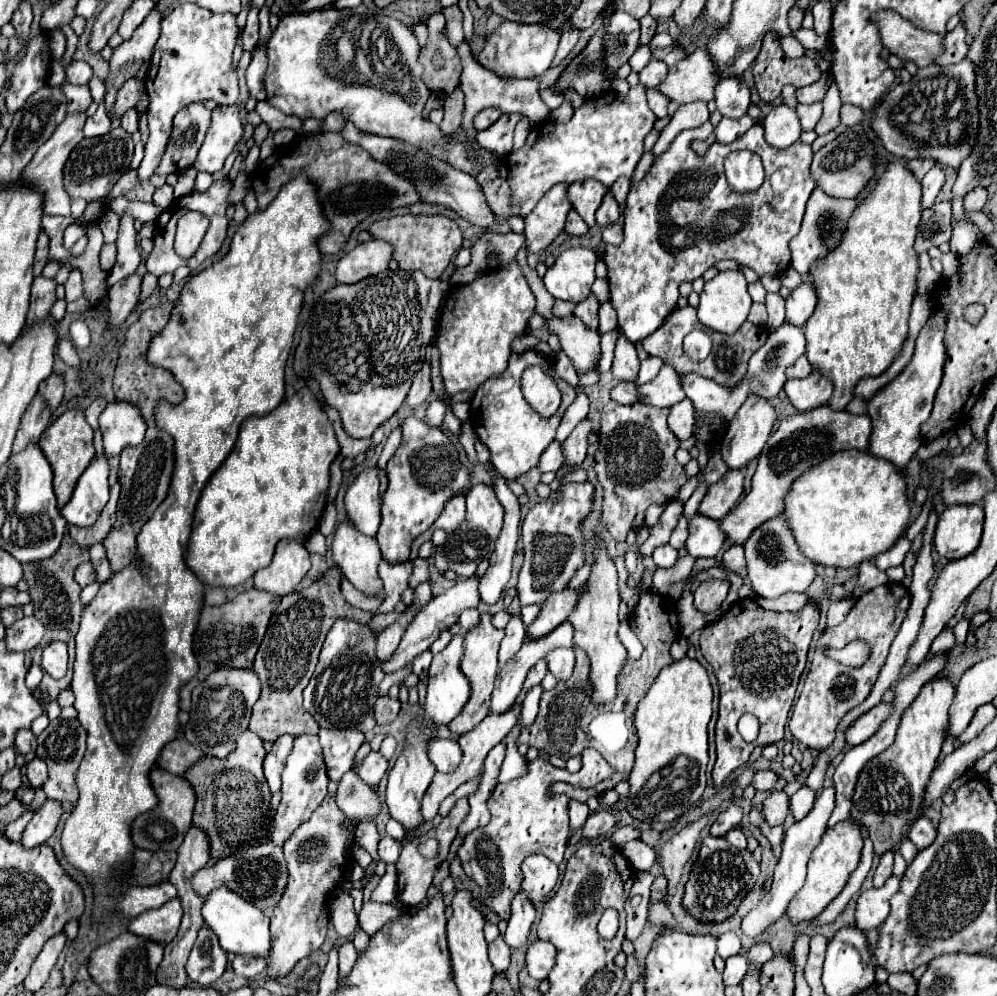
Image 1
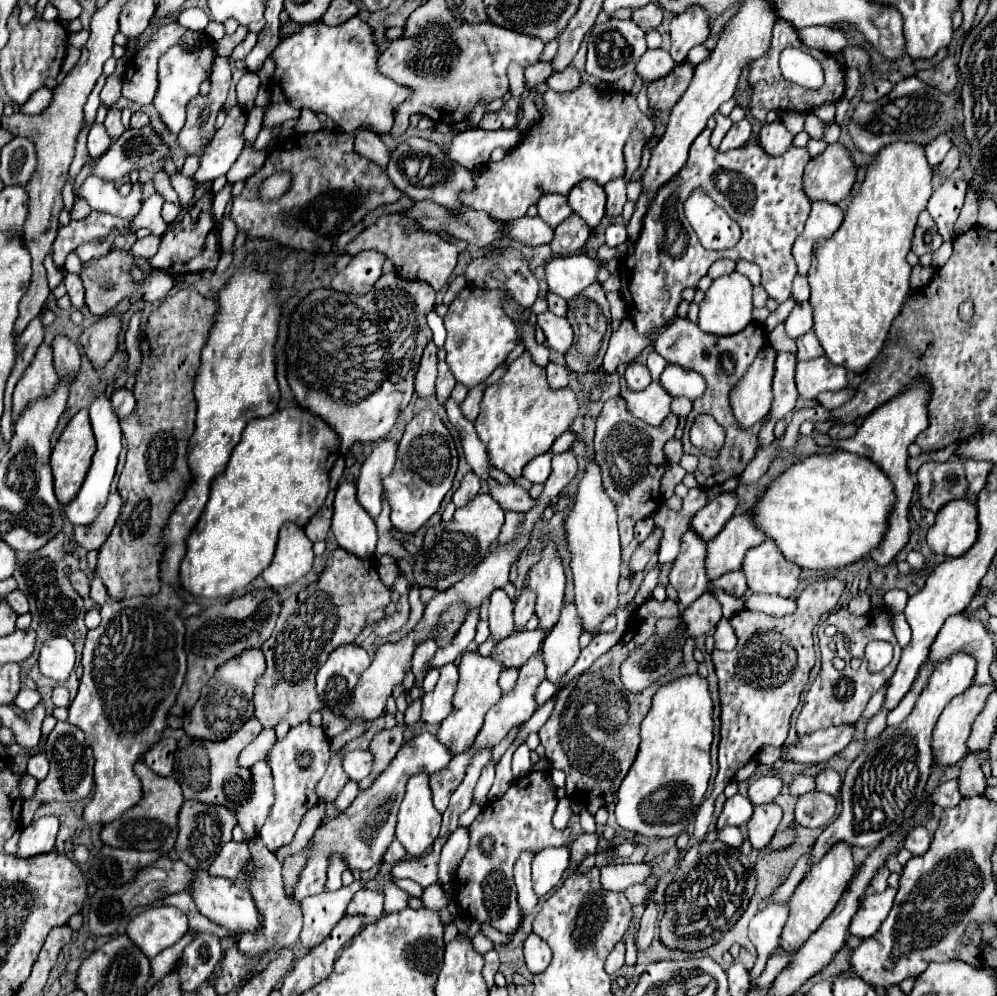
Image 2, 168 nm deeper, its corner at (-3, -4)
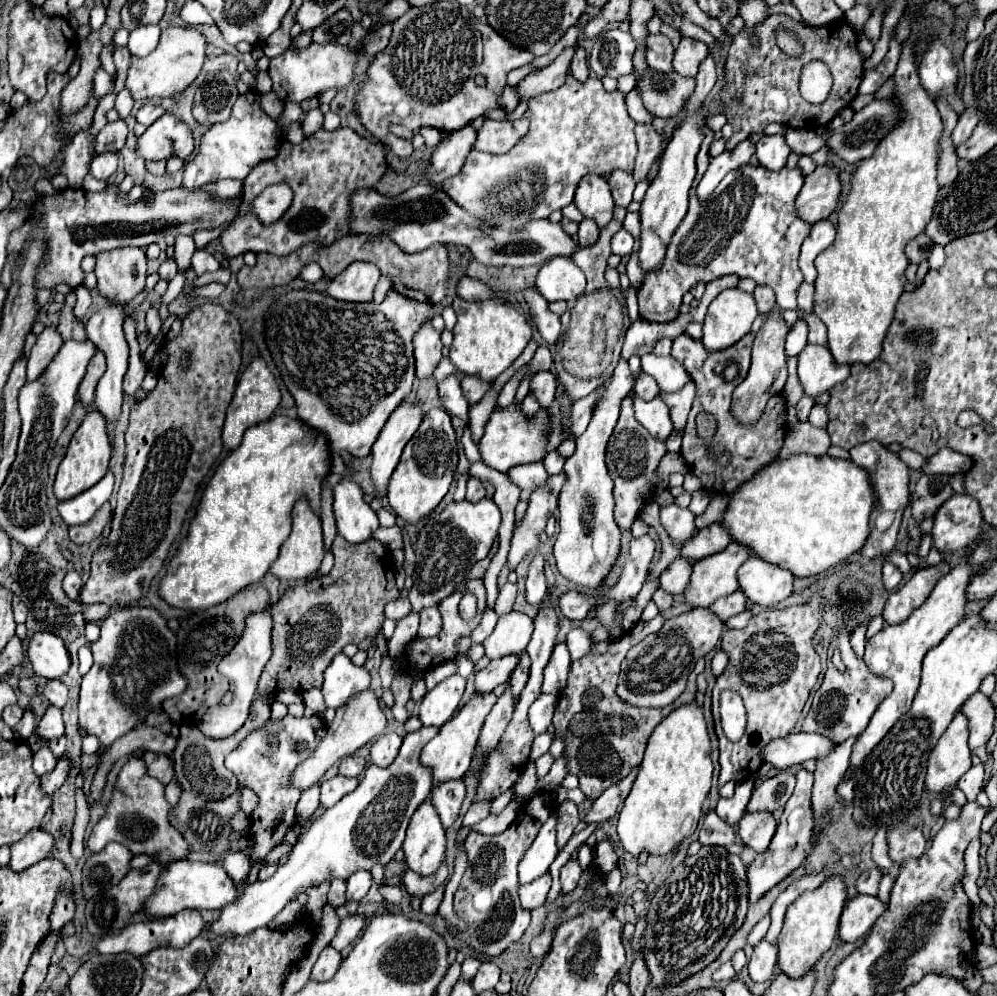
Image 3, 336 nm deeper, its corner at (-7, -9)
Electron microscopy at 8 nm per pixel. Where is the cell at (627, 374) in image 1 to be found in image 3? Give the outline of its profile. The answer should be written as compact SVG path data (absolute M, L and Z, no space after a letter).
M640 372L636 376L636 382L634 382L634 394L638 398L642 398L642 400L652 400L654 396L660 394L660 390L658 390L658 384L656 384L656 380L652 376Z

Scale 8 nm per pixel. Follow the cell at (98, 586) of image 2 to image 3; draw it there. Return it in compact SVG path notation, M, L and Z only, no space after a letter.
M94 604L94 606L84 606L84 618L88 620L88 622L92 622L92 620L104 620L106 618L106 614L108 614L108 606L104 606L104 604Z

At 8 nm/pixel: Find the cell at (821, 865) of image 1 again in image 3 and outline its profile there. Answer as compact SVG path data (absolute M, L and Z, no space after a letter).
M830 876L816 890L804 892L792 906L788 906L784 928L776 942L778 944L778 966L782 968L784 974L792 978L800 978L806 970L810 970L822 958L822 954L830 948L836 936L840 914L846 906L846 898L848 898L846 882L842 878Z

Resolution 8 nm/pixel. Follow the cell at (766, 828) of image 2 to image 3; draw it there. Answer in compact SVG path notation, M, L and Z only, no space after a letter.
M752 812L746 814L738 824L740 838L746 846L760 852L768 846L772 840L772 834L776 832L776 818L772 812Z

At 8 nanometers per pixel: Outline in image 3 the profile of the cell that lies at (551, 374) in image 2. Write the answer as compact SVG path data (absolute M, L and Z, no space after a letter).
M540 370L534 378L532 378L532 384L530 384L530 390L536 394L540 406L544 408L550 408L552 402L554 402L554 396L556 396L556 376L552 372L546 372L546 370Z

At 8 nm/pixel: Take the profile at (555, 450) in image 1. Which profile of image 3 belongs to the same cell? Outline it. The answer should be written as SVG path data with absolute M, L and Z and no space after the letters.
M542 462L536 464L524 464L524 466L516 466L508 472L508 478L520 486L522 490L538 490L540 486L544 486L544 482L548 480L548 472L544 468Z

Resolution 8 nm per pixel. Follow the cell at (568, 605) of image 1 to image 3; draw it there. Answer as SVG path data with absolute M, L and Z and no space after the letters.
M508 654L504 658L492 660L484 670L476 674L476 692L492 692L498 684L508 682L518 660L520 658L516 654Z

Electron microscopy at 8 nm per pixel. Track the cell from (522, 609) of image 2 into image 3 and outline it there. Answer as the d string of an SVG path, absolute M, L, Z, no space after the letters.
M540 554L534 556L528 578L526 578L526 600L530 606L538 606L546 594L546 576L544 576L544 558Z

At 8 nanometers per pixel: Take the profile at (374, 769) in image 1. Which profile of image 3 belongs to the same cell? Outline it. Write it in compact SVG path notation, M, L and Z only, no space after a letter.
M348 756L348 758L344 758L344 760L340 762L338 772L344 774L344 776L354 776L354 778L358 778L364 768L366 768L366 760L364 760L364 758L360 758L360 756Z

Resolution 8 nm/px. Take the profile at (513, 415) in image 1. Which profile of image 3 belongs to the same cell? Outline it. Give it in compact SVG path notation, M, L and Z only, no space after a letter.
M512 402L506 408L496 408L492 412L492 416L484 428L484 436L478 444L484 464L502 474L508 474L508 470L514 466L542 462L542 458L546 456L550 424L552 424L552 418L546 408L540 408L534 416L526 416L524 410L520 408L520 404L516 404L516 402Z

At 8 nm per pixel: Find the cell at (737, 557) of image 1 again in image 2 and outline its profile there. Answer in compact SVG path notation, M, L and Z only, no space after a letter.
M732 571L732 573L726 573L724 577L716 579L712 583L712 589L722 589L734 597L744 597L748 585L744 581L744 573L742 571Z

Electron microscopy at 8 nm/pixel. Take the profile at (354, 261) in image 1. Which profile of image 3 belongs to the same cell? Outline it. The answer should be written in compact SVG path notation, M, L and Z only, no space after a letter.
M354 262L330 282L328 294L346 302L370 302L378 278L378 266L370 262Z

